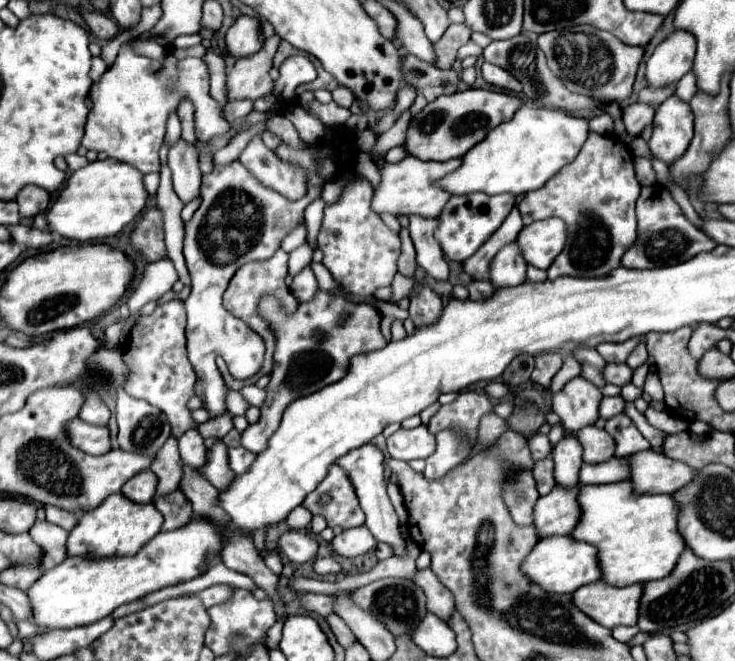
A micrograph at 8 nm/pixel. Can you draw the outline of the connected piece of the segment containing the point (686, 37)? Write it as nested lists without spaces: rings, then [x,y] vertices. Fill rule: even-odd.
[[[674,32],[646,62],[646,80],[650,88],[664,88],[676,84],[684,74],[692,70],[696,54],[696,40],[688,32]]]

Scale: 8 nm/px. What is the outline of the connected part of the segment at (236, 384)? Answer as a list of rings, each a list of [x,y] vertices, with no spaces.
[[[278,250],[270,260],[250,262],[248,266],[242,266],[242,268],[236,272],[236,276],[232,278],[228,290],[224,292],[224,308],[226,308],[232,316],[244,320],[244,322],[246,322],[252,330],[256,330],[256,332],[264,338],[264,342],[266,342],[264,366],[262,366],[262,370],[260,370],[256,376],[252,376],[252,378],[248,378],[248,380],[234,380],[234,378],[230,376],[230,372],[228,372],[228,366],[224,359],[221,356],[216,359],[216,364],[222,374],[222,378],[224,378],[224,382],[226,382],[226,386],[228,386],[230,390],[242,390],[246,384],[256,384],[256,380],[258,380],[260,376],[272,372],[272,366],[274,366],[274,358],[272,358],[272,356],[274,356],[274,348],[276,348],[276,336],[274,336],[274,332],[270,330],[268,322],[260,316],[260,312],[258,312],[258,302],[260,302],[262,296],[272,294],[272,296],[276,296],[276,298],[280,300],[280,304],[282,304],[282,308],[284,308],[286,314],[294,314],[294,312],[296,312],[296,298],[290,294],[288,286],[284,284],[286,274],[288,274],[288,254],[286,254],[284,250]]]

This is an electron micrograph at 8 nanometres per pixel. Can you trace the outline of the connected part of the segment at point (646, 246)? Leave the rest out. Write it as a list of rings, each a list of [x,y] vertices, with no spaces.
[[[646,186],[642,188],[642,194],[636,204],[636,216],[638,216],[638,240],[636,244],[624,254],[622,266],[624,268],[662,268],[666,262],[680,264],[698,252],[712,250],[716,242],[708,238],[702,230],[698,230],[694,224],[688,222],[680,206],[674,202],[670,192],[662,186]]]

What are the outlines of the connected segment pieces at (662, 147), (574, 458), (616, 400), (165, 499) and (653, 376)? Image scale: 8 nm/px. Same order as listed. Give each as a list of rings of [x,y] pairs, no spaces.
[[[676,96],[666,98],[654,116],[654,134],[648,142],[650,154],[664,164],[674,164],[690,146],[694,136],[694,114]]]
[[[566,434],[554,446],[554,478],[560,486],[576,486],[578,470],[582,466],[582,444],[574,434]]]
[[[614,396],[614,398],[602,398],[600,402],[600,418],[608,420],[616,414],[624,412],[624,398],[622,396]]]
[[[174,490],[174,492],[158,498],[154,502],[154,506],[164,516],[164,524],[162,524],[164,532],[186,526],[192,520],[192,514],[194,514],[190,502],[186,500],[186,496],[180,490]]]
[[[650,366],[650,372],[648,372],[646,384],[644,384],[644,392],[648,392],[658,402],[664,400],[664,392],[662,392],[662,386],[660,386],[660,380],[658,380],[658,374],[656,374],[654,366]]]

